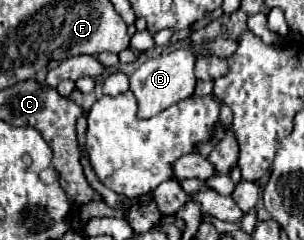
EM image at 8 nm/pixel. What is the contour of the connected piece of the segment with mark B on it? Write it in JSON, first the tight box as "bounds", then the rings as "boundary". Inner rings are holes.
{"bounds":[129,49,197,119],"boundary":[[[177,49],[177,51],[171,51],[167,55],[159,55],[155,59],[147,59],[129,77],[129,83],[131,83],[129,89],[135,95],[137,107],[139,107],[137,117],[139,119],[149,119],[149,117],[161,113],[163,109],[191,97],[193,89],[195,89],[195,83],[197,83],[193,67],[195,67],[195,55],[189,49]]]}

